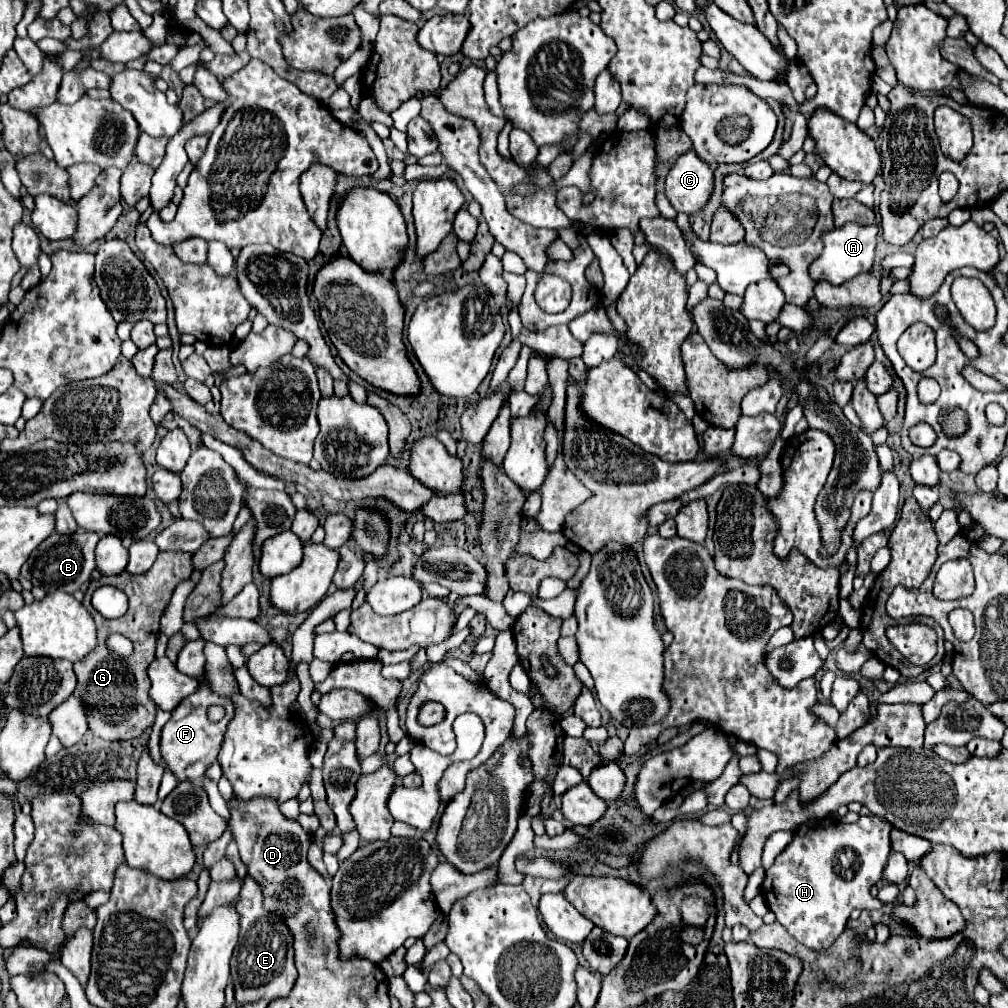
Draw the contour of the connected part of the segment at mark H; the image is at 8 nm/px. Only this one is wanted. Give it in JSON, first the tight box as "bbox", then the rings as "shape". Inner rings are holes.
{"bbox":[760,816,890,950],"shape":[[[860,816],[856,824],[840,824],[838,820],[822,818],[800,824],[794,830],[792,842],[776,856],[776,862],[766,870],[760,894],[764,896],[768,908],[776,914],[776,920],[794,936],[800,944],[812,950],[826,950],[844,932],[844,926],[854,908],[878,910],[884,904],[870,894],[872,884],[882,880],[882,870],[890,854],[890,822],[878,816]]]}

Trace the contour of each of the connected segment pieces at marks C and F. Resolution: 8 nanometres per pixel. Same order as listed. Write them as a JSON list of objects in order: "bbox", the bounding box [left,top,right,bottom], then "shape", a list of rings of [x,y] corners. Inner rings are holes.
[{"bbox":[666,150,714,214],"shape":[[[694,150],[684,152],[666,174],[666,196],[676,212],[698,214],[714,186],[710,166]]]},{"bbox":[160,674,234,780],"shape":[[[202,674],[198,678],[200,686],[194,694],[190,694],[188,698],[184,698],[176,710],[172,710],[172,718],[164,724],[162,728],[162,740],[160,740],[160,750],[162,750],[162,758],[166,762],[166,768],[172,770],[172,774],[178,778],[178,780],[200,780],[206,772],[206,768],[216,760],[218,756],[218,750],[220,750],[220,744],[222,744],[222,738],[224,738],[224,732],[226,732],[226,726],[228,722],[232,720],[234,716],[234,706],[232,706],[232,700],[230,698],[224,698],[224,696],[218,696],[210,684],[208,684],[208,678],[206,674]],[[210,704],[220,704],[226,708],[226,716],[220,720],[220,722],[210,722],[208,716],[206,716],[206,710]]]}]

